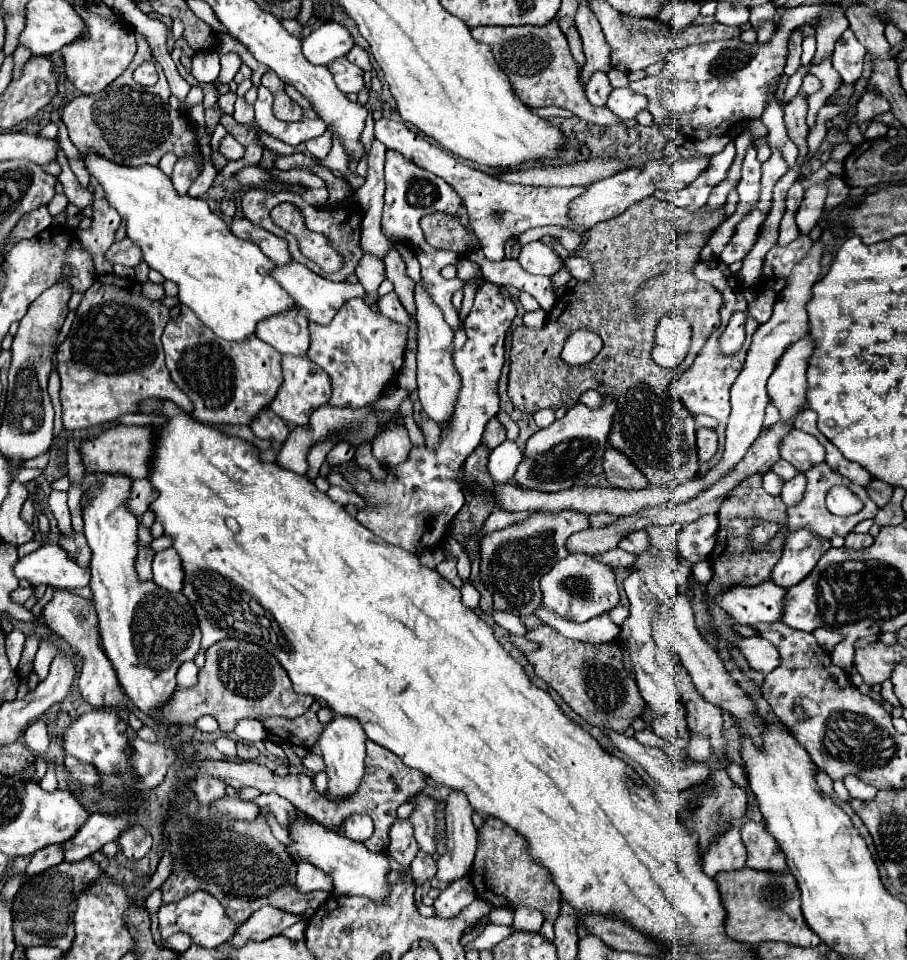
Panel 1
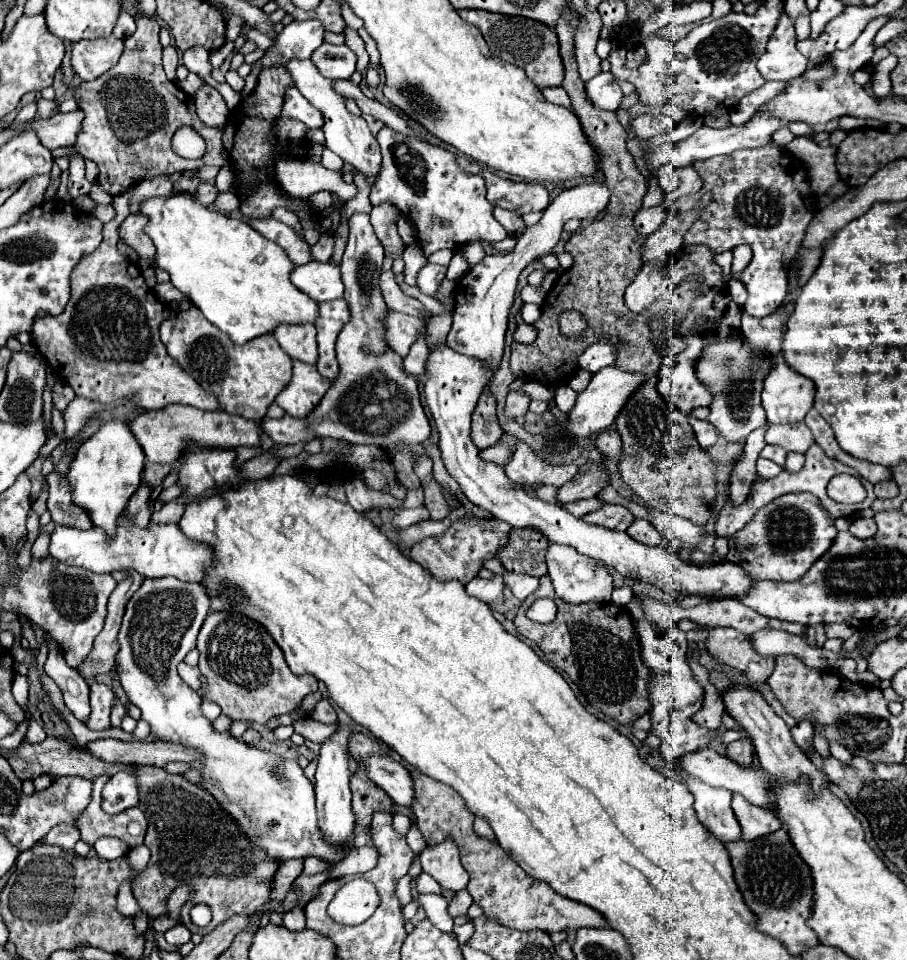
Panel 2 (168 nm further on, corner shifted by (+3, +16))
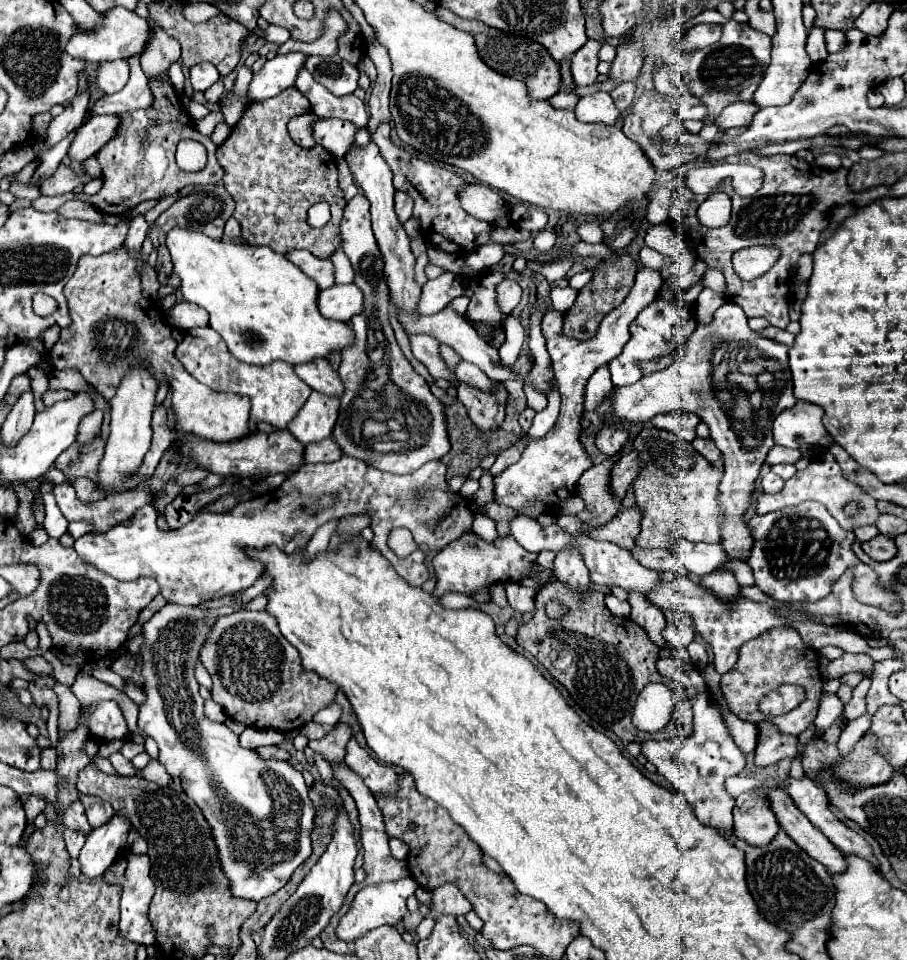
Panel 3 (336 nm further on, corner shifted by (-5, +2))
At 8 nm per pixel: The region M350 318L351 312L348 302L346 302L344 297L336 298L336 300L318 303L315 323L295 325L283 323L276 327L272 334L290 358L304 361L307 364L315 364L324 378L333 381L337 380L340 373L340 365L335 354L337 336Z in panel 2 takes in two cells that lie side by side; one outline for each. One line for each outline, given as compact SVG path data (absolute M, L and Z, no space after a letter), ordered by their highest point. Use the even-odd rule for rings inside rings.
M344 297L318 303L318 313L314 323L318 350L316 367L327 380L337 380L340 373L335 345L338 334L350 318L350 307Z
M283 323L276 327L272 334L290 358L316 365L318 350L314 323L295 325Z

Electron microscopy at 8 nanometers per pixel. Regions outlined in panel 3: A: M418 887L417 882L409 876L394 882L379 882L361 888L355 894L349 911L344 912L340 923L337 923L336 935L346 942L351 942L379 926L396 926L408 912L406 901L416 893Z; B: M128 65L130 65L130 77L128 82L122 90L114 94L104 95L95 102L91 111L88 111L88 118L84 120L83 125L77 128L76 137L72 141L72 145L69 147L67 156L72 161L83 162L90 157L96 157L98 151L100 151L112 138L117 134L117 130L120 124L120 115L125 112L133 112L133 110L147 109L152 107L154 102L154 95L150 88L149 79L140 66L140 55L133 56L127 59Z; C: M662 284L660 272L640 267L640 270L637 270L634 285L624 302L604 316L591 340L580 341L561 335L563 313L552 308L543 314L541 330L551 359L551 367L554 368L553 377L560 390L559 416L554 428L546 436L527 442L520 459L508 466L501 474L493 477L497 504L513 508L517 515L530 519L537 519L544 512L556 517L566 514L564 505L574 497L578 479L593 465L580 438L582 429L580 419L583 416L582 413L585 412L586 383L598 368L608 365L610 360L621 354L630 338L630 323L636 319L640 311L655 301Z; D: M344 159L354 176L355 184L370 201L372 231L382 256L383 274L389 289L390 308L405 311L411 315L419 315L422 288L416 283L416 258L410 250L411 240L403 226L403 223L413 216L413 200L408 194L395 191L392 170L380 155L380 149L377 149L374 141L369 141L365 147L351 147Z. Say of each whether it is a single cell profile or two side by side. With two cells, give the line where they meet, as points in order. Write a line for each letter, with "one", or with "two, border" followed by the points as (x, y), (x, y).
A: one
B: two, border (119, 116), (114, 113), (108, 113), (95, 114), (88, 117)
C: one
D: two, border (395, 191), (394, 211), (396, 217), (402, 223)

